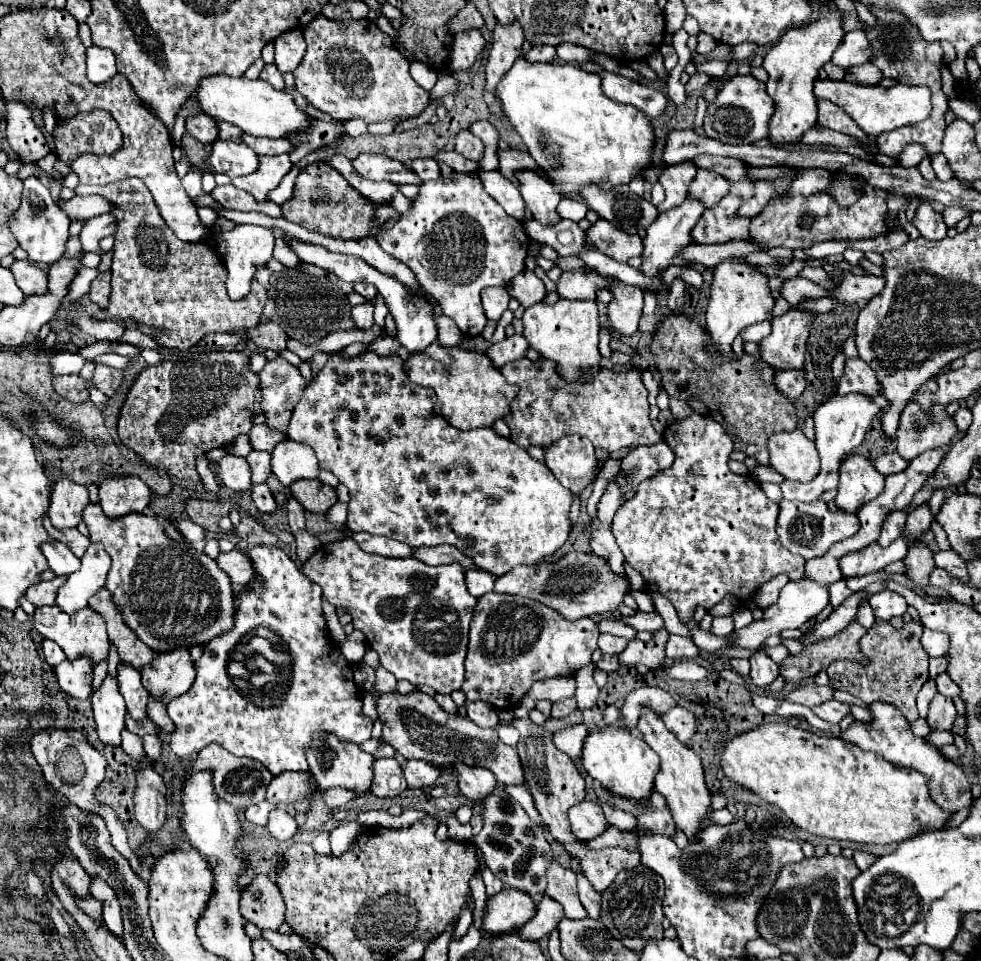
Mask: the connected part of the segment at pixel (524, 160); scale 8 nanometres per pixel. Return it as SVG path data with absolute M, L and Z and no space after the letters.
M507 149L507 151L497 151L497 157L499 157L499 171L511 179L513 175L513 169L521 169L521 165L525 165L525 169L533 169L537 173L541 173L541 169L537 169L533 165L533 159L525 153L525 151L517 151L517 149Z

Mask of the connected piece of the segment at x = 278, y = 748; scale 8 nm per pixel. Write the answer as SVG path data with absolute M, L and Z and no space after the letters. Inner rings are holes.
M251 547L249 559L255 583L239 593L235 629L209 641L203 649L203 657L195 661L197 677L193 689L185 693L185 697L177 697L177 701L167 705L167 713L175 723L169 747L177 757L185 759L199 753L203 747L217 743L237 757L261 761L273 777L283 771L311 773L305 751L315 733L333 733L341 741L363 743L371 737L373 719L363 715L363 693L353 679L353 665L331 639L321 611L321 587L303 575L303 571L279 547ZM267 641L269 649L265 651L263 645L267 645Z

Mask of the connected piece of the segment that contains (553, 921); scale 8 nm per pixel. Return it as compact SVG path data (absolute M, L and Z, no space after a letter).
M543 897L541 903L537 905L535 917L529 923L525 923L521 929L517 929L515 933L523 941L541 941L541 937L549 935L559 925L561 919L563 919L561 905L557 905L555 901L549 901L549 897Z

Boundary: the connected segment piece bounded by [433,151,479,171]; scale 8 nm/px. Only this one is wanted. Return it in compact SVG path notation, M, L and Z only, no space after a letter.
M441 151L433 157L437 163L445 163L449 165L453 171L477 171L477 163L473 161L465 161L459 153L453 153L453 151Z

